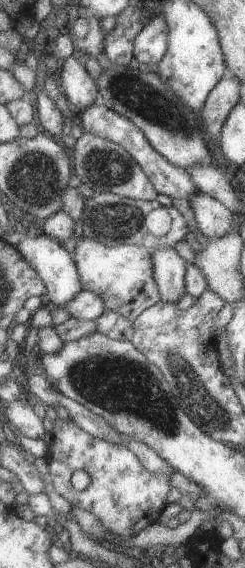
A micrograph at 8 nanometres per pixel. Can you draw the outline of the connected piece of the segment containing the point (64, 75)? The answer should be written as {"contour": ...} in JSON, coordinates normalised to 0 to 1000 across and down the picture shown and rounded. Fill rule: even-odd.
{"contour":[[[294,97],[257,106],[241,123],[245,160],[314,199],[392,176],[396,151],[359,127]]]}

